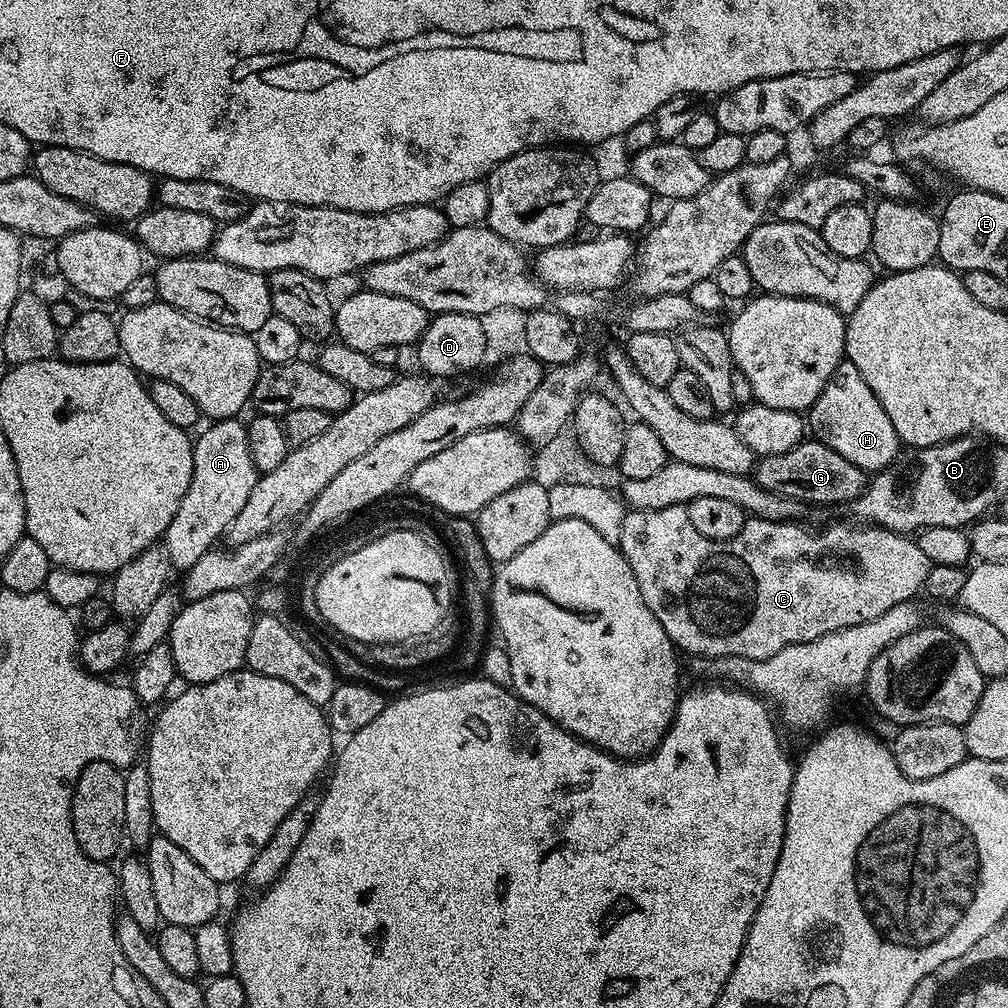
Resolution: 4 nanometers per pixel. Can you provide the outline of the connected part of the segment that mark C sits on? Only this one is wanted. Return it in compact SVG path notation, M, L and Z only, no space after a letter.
M685 505L666 506L662 510L638 511L631 509L622 524L622 538L618 545L630 568L634 571L634 576L638 580L638 586L642 593L642 602L650 606L650 614L662 622L662 630L672 640L673 645L681 653L689 652L692 656L712 656L711 658L723 658L725 656L737 656L747 660L769 660L791 644L809 644L811 640L817 640L827 634L827 632L841 632L843 628L858 626L862 622L870 622L870 618L878 618L878 614L886 614L890 606L907 604L916 595L921 595L926 574L931 570L932 565L922 554L922 550L916 545L915 539L911 535L891 532L885 528L875 526L857 526L855 523L832 524L825 532L811 532L808 528L803 528L803 523L770 522L769 520L757 520L755 518L745 519L742 530L734 538L729 540L715 540L706 538L706 534L698 534L694 530L688 517L688 510Z

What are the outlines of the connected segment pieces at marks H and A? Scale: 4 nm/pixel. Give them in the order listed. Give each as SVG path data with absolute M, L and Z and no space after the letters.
M841 362L826 382L822 394L810 409L810 428L815 439L824 441L826 446L838 450L846 462L854 462L863 472L875 474L890 466L902 452L902 441L890 422L890 414L882 410L882 402L874 398L874 390L866 386L862 374L853 364Z
M236 418L215 421L200 436L197 435L192 450L190 486L162 537L163 545L166 544L164 551L173 569L186 572L202 554L213 549L213 543L227 533L230 522L245 506L259 477L243 421Z

